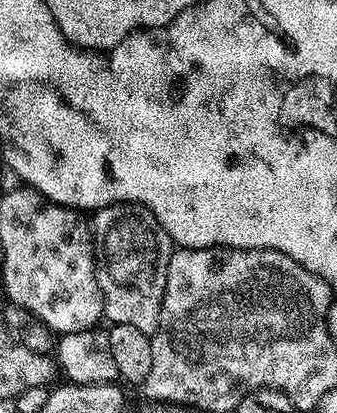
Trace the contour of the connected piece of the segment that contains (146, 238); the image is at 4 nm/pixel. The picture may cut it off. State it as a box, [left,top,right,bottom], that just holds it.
[92,202,172,337]

